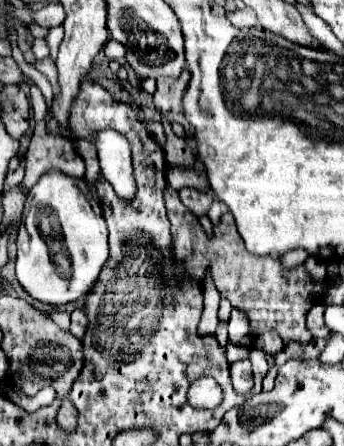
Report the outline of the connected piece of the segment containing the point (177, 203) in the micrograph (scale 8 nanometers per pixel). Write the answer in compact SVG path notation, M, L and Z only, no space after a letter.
M168 188L166 192L166 208L168 218L172 224L172 238L174 238L174 254L180 266L176 274L188 274L194 280L204 280L206 268L212 272L212 280L220 294L232 302L234 308L242 308L250 316L250 324L256 330L274 328L282 336L284 344L290 340L306 344L312 340L312 334L306 328L306 312L312 306L312 300L320 300L316 292L312 292L312 280L304 266L298 268L282 268L278 258L274 256L256 256L244 248L232 214L224 210L222 220L214 226L214 238L208 238L202 230L198 218L182 204L178 192Z

